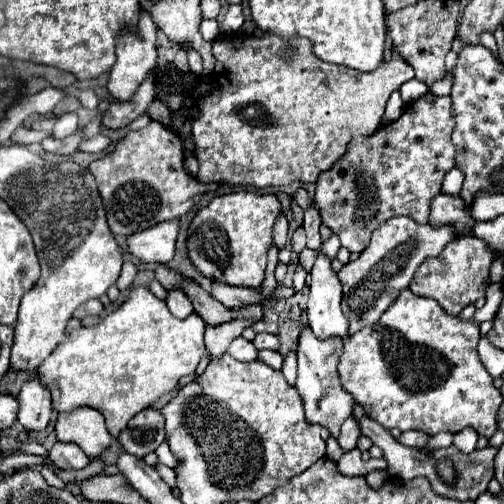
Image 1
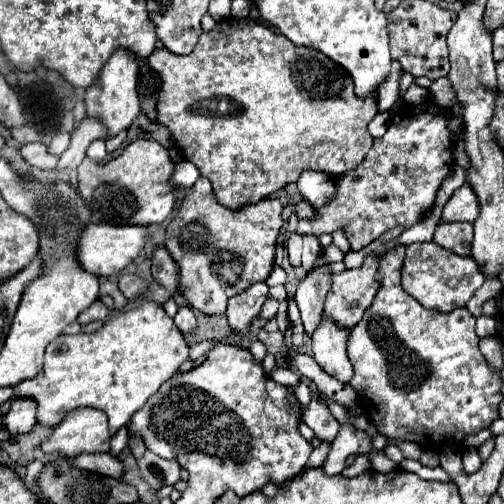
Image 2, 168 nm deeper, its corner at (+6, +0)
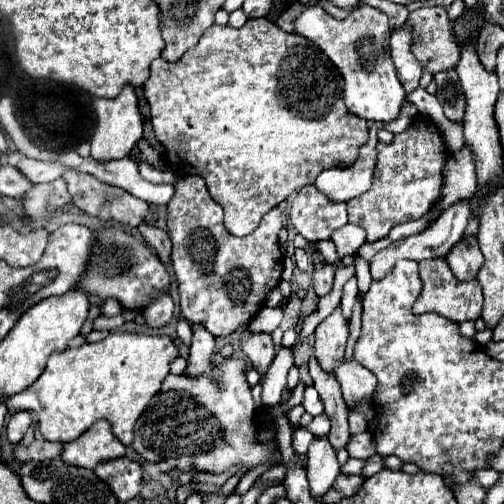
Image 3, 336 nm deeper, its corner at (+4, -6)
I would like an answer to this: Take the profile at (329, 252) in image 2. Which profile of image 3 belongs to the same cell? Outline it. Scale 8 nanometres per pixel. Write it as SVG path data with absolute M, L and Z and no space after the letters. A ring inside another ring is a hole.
M357 253L353 254L353 264L356 268L356 278L358 283L359 297L361 303L364 300L364 294L367 293L372 282L372 277L370 274L369 263L364 259L360 258Z

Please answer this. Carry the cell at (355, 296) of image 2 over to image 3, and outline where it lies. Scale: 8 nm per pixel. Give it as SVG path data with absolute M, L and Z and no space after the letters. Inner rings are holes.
M338 306L326 320L316 326L316 358L322 370L332 372L332 368L344 358L344 346L348 340L348 320L342 316Z

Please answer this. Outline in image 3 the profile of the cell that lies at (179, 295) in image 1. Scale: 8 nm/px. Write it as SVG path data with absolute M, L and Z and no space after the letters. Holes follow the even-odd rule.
M194 326L192 328L192 344L190 344L190 358L188 358L188 368L184 374L198 376L208 372L210 358L214 354L214 336L204 328L204 326Z

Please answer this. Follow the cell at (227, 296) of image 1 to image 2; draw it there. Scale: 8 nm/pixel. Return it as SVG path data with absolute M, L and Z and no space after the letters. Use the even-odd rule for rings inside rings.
M254 284L252 288L244 290L242 294L230 298L228 302L228 322L230 322L230 330L234 334L248 334L252 320L260 314L260 308L264 304L264 300L268 298L268 284Z

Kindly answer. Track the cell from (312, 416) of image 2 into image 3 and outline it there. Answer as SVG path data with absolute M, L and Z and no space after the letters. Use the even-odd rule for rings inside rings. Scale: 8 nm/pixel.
M316 436L310 442L306 472L308 472L310 492L314 496L326 494L326 490L330 488L330 484L334 482L334 478L340 474L340 466L338 466L338 460L336 460L336 452L332 450L328 438Z

